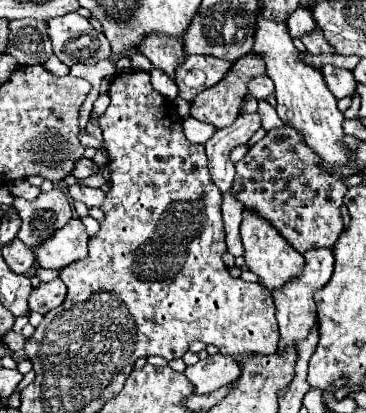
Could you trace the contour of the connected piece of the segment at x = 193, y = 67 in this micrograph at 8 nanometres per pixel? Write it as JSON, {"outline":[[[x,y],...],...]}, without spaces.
{"outline":[[[185,56],[183,64],[179,64],[175,72],[175,84],[179,76],[179,96],[191,102],[201,90],[217,84],[229,68],[231,62],[227,60],[211,56]]]}

